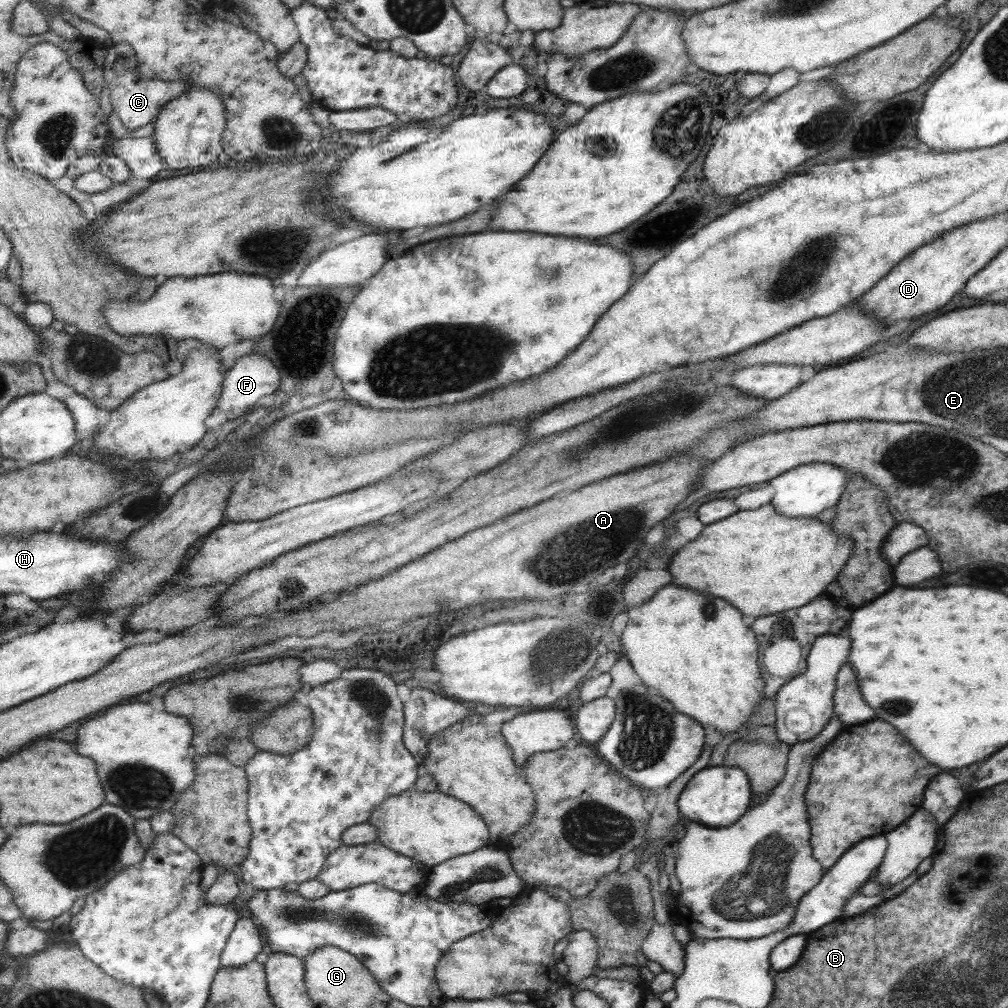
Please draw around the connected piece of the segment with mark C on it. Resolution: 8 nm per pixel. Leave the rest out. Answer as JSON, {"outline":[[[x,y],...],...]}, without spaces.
{"outline":[[[123,42],[115,43],[113,48],[109,48],[104,64],[104,80],[110,86],[109,98],[112,108],[118,114],[124,128],[129,130],[129,132],[141,129],[142,126],[153,122],[163,105],[174,100],[183,89],[191,85],[185,78],[180,78],[180,80],[174,80],[173,82],[144,79],[137,76],[134,63],[131,45]]]}

